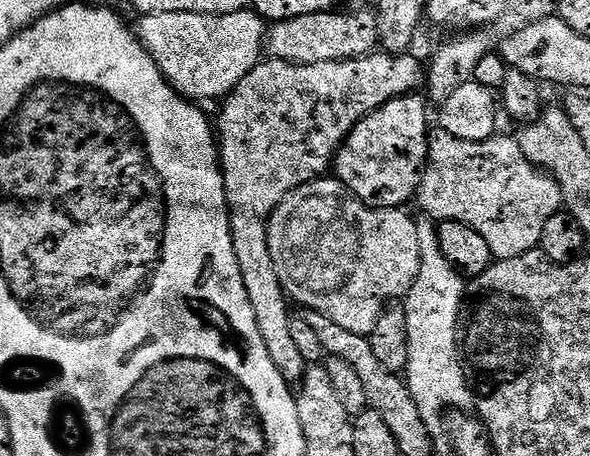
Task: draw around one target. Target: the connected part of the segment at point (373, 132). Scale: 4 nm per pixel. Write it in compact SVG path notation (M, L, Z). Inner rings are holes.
M420 93L404 94L402 98L391 100L371 112L350 130L335 155L335 174L337 170L342 184L353 193L350 195L354 199L364 202L366 206L379 208L401 208L406 205L404 202L414 201L431 149L430 139L425 139L429 134L429 126L425 123L425 106L426 99Z

